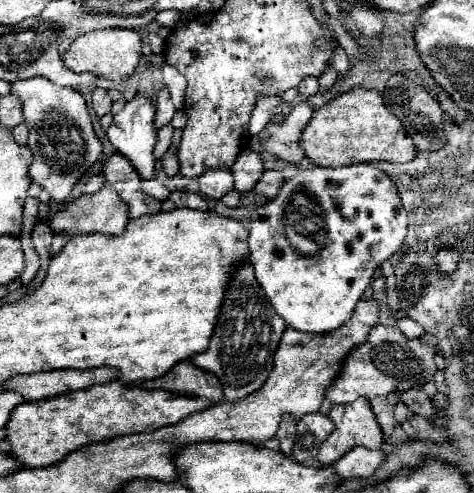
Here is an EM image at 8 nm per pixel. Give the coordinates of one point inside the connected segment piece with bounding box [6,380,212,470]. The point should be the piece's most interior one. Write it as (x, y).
(41, 433)

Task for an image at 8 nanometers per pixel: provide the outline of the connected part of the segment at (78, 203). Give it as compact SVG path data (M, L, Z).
M102 188L96 194L84 194L76 200L72 200L64 210L56 212L50 218L50 226L54 232L66 232L70 236L74 234L86 234L86 232L104 232L104 234L122 234L128 224L128 204L120 200L114 192L114 188Z

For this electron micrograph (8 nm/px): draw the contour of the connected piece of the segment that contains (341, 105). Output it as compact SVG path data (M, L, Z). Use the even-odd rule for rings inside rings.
M352 88L314 110L312 120L302 130L300 148L316 166L328 168L374 160L410 162L416 154L414 142L402 122L384 106L382 96L376 90L366 88Z

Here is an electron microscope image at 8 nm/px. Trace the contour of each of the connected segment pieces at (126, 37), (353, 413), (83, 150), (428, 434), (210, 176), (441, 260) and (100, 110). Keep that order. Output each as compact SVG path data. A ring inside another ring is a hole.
M106 28L78 36L62 54L62 62L74 72L94 72L112 80L126 80L138 66L142 56L142 38L134 28Z
M358 398L352 404L334 406L330 410L334 432L324 440L318 452L318 460L324 466L336 462L344 452L352 450L354 446L364 446L370 450L380 450L384 444L384 434L376 416L368 404L368 400ZM336 414L336 416L332 416Z
M42 76L14 82L12 92L22 100L24 122L30 122L28 148L34 154L32 166L28 166L30 178L40 184L52 200L66 202L86 170L90 170L102 156L102 144L94 134L86 100L78 90L56 86Z
M414 414L412 418L404 420L400 426L404 428L404 432L406 432L408 436L420 436L422 440L444 442L444 438L446 438L442 432L438 432L438 430L430 428L430 426L428 426L428 422L426 422L426 420L424 420L420 414Z
M228 170L204 172L204 176L200 176L198 184L200 184L200 194L210 200L220 200L226 192L230 192L234 188L234 180Z
M442 250L438 256L436 256L436 264L442 272L452 272L458 264L458 254L452 252L452 250Z
M94 88L92 92L92 106L94 106L94 112L98 118L102 118L104 114L110 112L110 106L112 106L112 100L108 96L108 92L104 88Z

